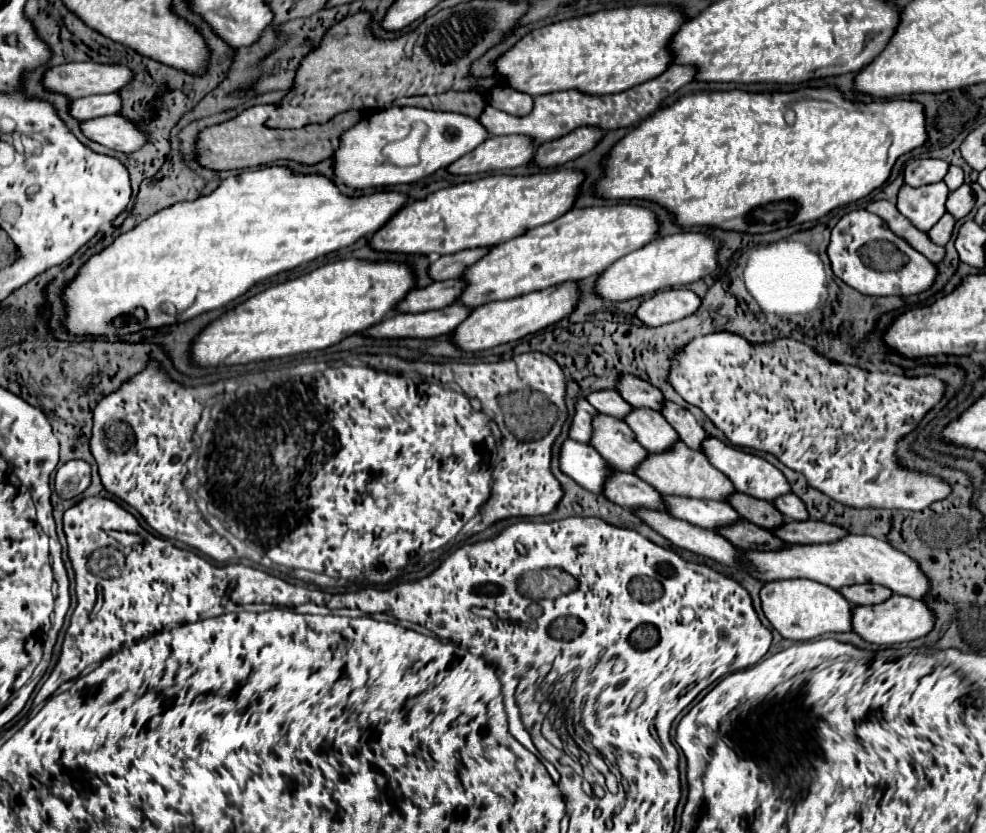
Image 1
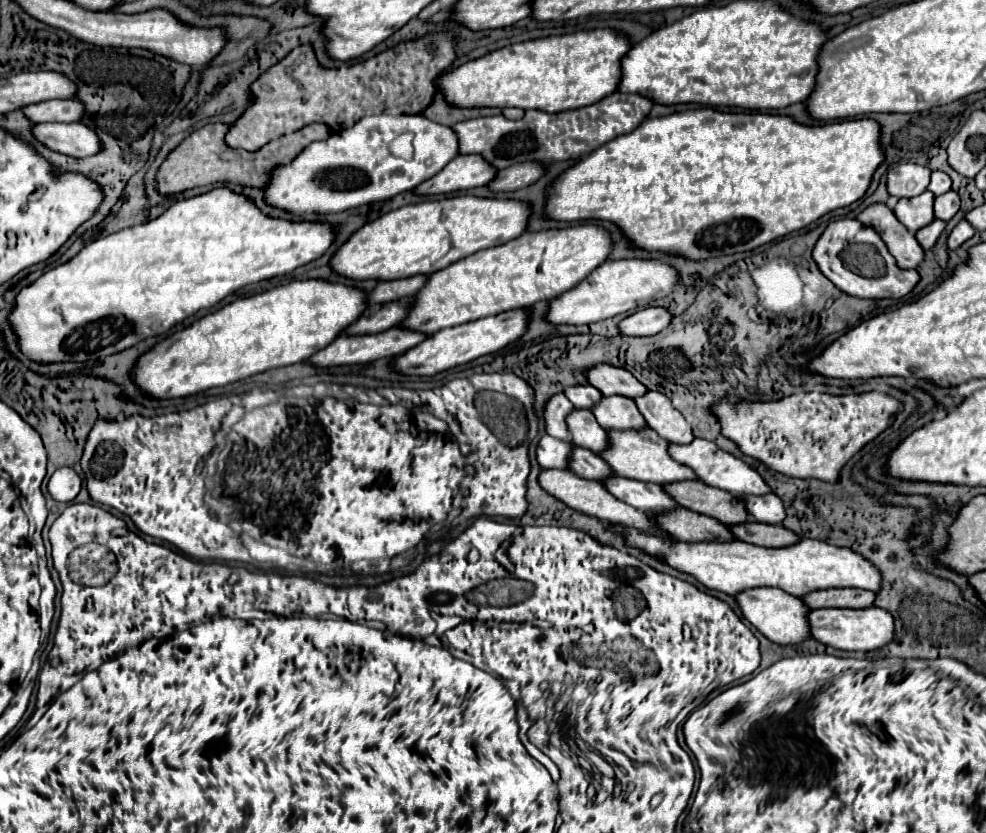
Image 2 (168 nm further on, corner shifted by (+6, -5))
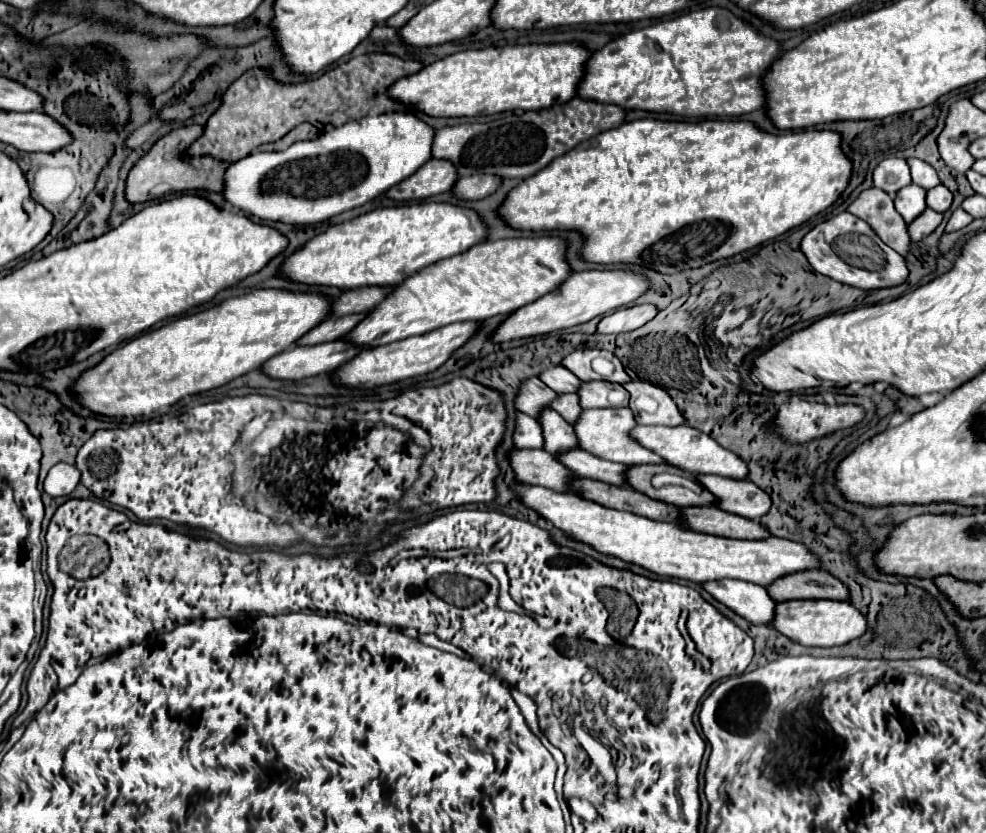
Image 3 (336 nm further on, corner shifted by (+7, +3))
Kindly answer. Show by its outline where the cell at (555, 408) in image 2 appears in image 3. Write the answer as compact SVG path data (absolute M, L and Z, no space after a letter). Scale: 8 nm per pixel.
M527 378L521 382L517 396L515 396L515 408L519 412L531 414L533 418L539 416L539 410L543 406L547 406L551 402L551 398L555 398L557 394L547 388L539 378Z

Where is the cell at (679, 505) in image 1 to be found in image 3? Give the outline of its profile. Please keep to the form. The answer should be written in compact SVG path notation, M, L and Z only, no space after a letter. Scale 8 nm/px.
M567 450L567 454L559 454L559 460L567 470L581 478L591 478L591 480L601 480L601 482L611 482L615 486L625 486L625 464L615 464L601 460L593 454L587 454L585 450Z

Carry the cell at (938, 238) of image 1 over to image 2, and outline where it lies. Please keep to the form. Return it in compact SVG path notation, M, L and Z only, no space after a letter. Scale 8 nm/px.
M934 220L932 224L928 224L928 226L924 226L924 228L920 228L920 230L916 232L916 240L920 242L920 246L922 246L924 250L930 250L930 248L936 244L936 240L938 240L938 236L942 234L944 228L946 228L946 222Z

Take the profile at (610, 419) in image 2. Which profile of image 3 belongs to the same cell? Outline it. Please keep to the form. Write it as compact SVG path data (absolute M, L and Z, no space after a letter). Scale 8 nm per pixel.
M603 380L581 382L577 394L581 408L609 408L609 406L619 408L629 404L627 390L621 384L603 382Z

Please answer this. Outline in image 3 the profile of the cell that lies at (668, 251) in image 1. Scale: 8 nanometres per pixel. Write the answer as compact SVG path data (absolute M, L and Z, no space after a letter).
M585 270L575 272L571 278L567 278L563 284L559 284L551 294L545 294L543 298L515 310L511 316L507 316L497 330L491 334L491 342L501 344L517 338L531 338L539 334L549 334L555 330L571 328L583 322L593 320L595 316L613 312L621 306L627 306L635 298L639 298L649 288L647 280L633 272L623 270Z

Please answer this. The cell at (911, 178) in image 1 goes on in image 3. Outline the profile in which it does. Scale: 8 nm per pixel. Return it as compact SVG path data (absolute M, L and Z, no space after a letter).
M887 158L879 162L873 170L873 186L881 188L889 196L893 196L899 188L911 184L909 166L903 158Z

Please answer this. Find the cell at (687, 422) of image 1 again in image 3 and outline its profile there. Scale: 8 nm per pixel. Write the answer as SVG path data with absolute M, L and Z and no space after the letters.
M631 380L623 384L623 388L629 392L629 408L635 414L637 424L661 424L661 426L681 426L685 418L677 410L671 396L643 380Z

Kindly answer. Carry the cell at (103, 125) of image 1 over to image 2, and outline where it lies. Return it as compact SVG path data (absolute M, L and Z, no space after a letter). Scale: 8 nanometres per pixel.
M80 122L76 124L36 124L34 134L48 148L74 156L74 158L94 156L102 150L100 136L92 128Z

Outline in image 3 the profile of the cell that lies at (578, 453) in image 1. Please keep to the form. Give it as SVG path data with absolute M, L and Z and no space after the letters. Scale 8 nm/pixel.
M515 412L513 444L517 448L543 448L543 432L539 422L523 412Z

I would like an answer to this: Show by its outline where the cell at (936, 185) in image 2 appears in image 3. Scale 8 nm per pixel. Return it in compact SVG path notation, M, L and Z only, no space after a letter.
M907 158L907 164L909 164L909 170L911 170L911 180L913 184L929 190L929 188L935 188L939 184L939 176L937 172L923 160L919 158Z

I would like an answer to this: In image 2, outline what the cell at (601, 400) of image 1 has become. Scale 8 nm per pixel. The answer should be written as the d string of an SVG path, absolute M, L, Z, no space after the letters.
M586 384L586 386L572 386L564 392L568 396L568 400L576 406L576 408L586 408L590 410L590 406L596 406L596 402L600 402L600 390L596 390L594 386Z

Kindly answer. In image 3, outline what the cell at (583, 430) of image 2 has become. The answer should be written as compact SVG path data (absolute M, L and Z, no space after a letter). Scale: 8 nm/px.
M559 394L551 402L551 408L555 412L559 412L569 424L573 424L581 414L581 406L579 406L579 396L577 394Z

